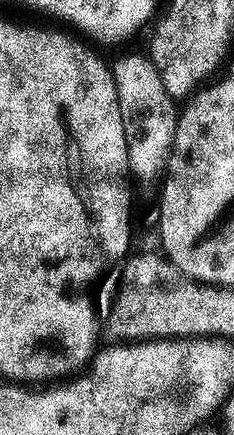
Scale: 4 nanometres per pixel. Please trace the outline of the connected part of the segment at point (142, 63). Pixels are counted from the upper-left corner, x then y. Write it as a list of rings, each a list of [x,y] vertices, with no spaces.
[[[127,54],[123,58],[119,59],[117,63],[112,63],[111,69],[113,71],[113,82],[117,86],[117,99],[119,100],[119,112],[123,116],[123,132],[125,133],[125,139],[127,140],[127,156],[129,157],[129,173],[132,177],[138,178],[146,184],[152,184],[153,181],[160,179],[164,175],[167,169],[167,163],[169,161],[169,154],[173,151],[173,137],[177,131],[177,124],[179,121],[179,110],[174,104],[173,99],[165,88],[163,88],[163,82],[161,80],[161,72],[158,63],[154,61],[152,57],[146,56],[144,58],[141,54]]]

